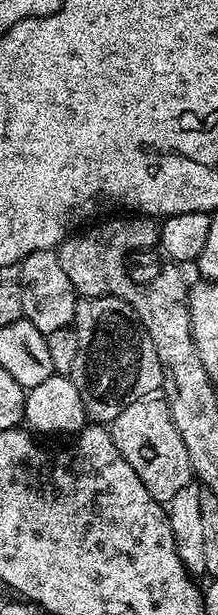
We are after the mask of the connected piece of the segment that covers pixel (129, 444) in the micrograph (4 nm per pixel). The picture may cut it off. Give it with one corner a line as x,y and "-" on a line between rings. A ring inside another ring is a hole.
150,396
135,400
135,404
127,404
127,408
113,418
111,433
115,448
123,452
123,460
135,468
135,476
143,480
143,488
147,488
157,502
169,503
171,496
190,485
194,477
193,464
187,456
183,436
179,436
179,428
175,428
175,420
171,420
169,403
164,397

